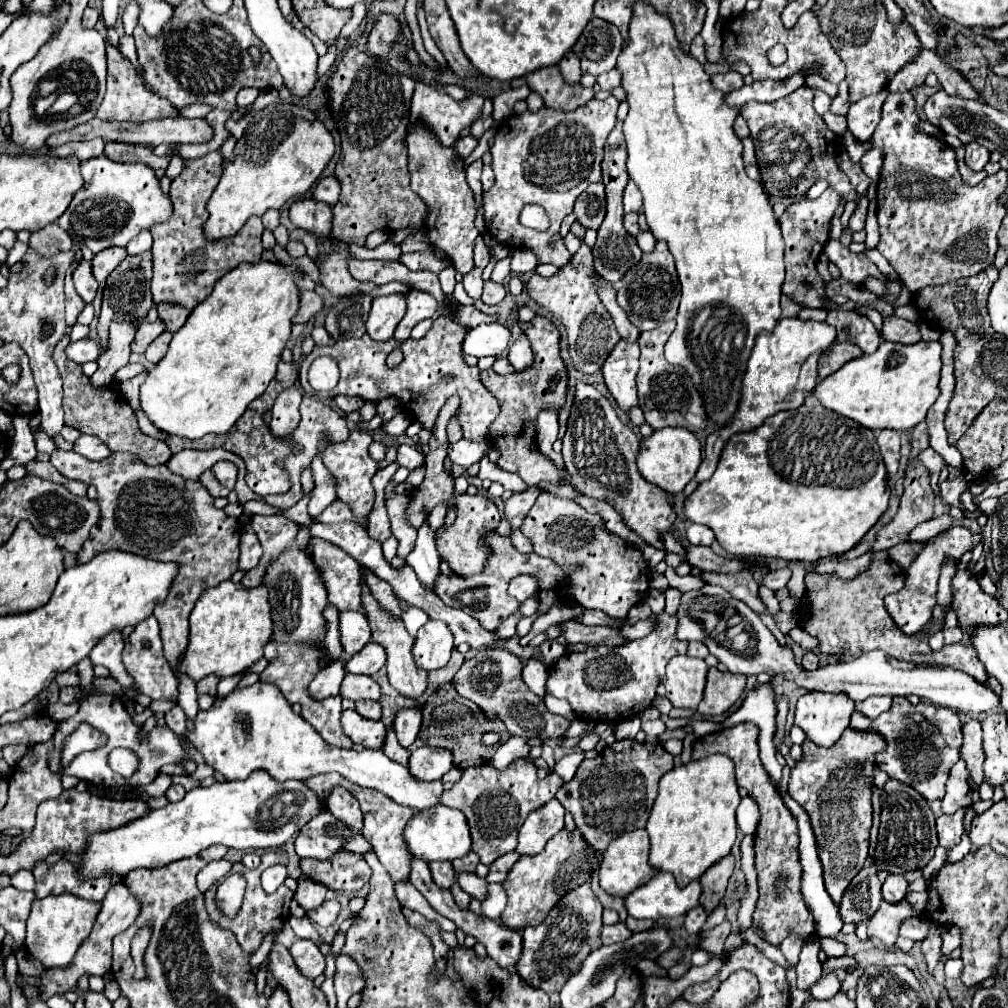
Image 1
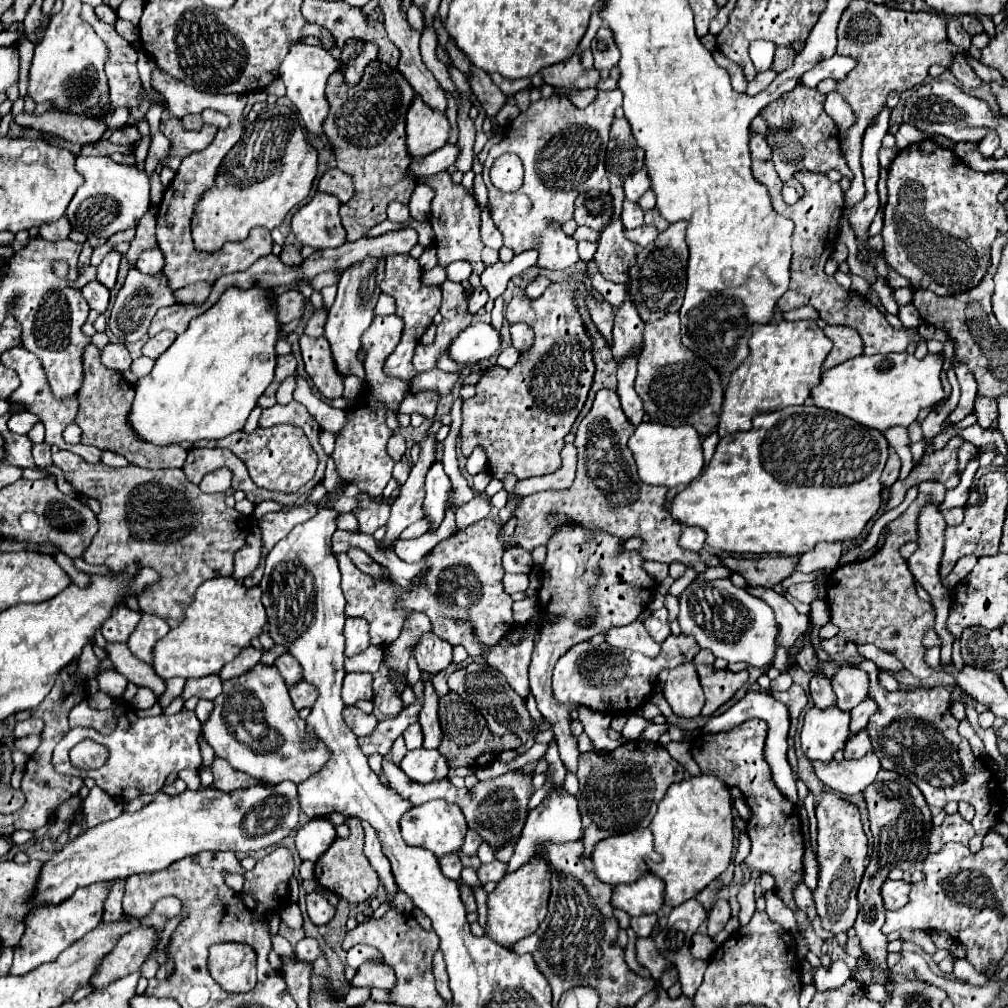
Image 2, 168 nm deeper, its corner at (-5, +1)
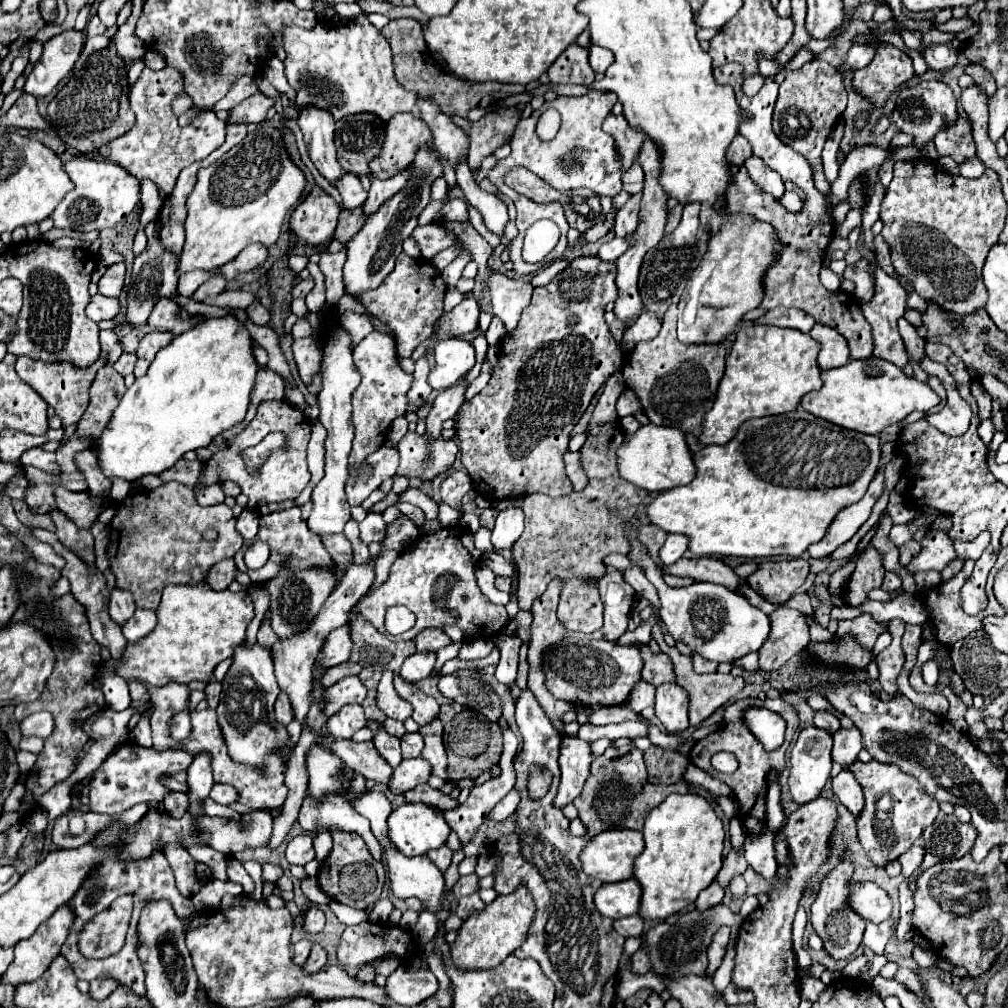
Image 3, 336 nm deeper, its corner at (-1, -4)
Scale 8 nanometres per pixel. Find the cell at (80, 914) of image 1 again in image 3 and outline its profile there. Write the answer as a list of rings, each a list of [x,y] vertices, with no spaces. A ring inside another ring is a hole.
[[[64,904],[60,906],[46,922],[42,922],[42,926],[36,930],[36,934],[32,934],[28,940],[22,940],[14,946],[14,962],[8,966],[6,974],[2,976],[2,984],[18,984],[18,982],[30,982],[30,980],[38,980],[46,968],[50,966],[52,958],[60,954],[62,944],[66,942],[66,934],[70,932],[74,914],[70,914],[70,908]]]

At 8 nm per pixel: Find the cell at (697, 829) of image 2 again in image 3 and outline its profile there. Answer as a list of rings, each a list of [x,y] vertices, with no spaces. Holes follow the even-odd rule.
[[[670,794],[652,810],[644,824],[646,848],[634,858],[634,878],[642,888],[638,916],[642,920],[666,920],[688,908],[710,886],[722,868],[724,824],[714,808],[696,794]]]

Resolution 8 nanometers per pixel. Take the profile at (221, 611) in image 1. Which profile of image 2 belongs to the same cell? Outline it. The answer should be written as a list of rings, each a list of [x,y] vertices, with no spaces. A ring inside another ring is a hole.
[[[216,577],[204,581],[194,597],[194,603],[184,613],[184,621],[170,629],[168,635],[154,647],[154,671],[162,679],[170,677],[206,677],[234,661],[242,649],[260,637],[268,623],[262,605],[260,587],[244,587],[234,577]]]

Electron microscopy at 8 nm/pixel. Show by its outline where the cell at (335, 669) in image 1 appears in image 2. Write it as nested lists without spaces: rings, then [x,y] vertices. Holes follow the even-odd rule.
[[[300,681],[298,685],[294,685],[294,689],[290,689],[290,699],[298,711],[302,707],[312,707],[318,699],[318,689],[308,681]]]

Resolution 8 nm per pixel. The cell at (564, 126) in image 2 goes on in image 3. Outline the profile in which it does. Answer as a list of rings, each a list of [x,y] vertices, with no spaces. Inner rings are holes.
[[[588,92],[584,96],[558,96],[554,102],[546,102],[540,110],[534,110],[530,118],[526,120],[520,120],[518,124],[518,130],[514,132],[514,138],[512,138],[512,154],[506,158],[506,160],[500,160],[498,166],[488,174],[488,178],[500,188],[500,192],[504,196],[508,196],[516,210],[518,210],[518,216],[516,216],[516,226],[520,230],[520,234],[516,236],[516,240],[510,242],[510,256],[512,256],[512,262],[514,262],[514,272],[518,276],[526,276],[526,274],[532,274],[532,272],[538,272],[542,268],[546,268],[548,264],[552,264],[554,260],[562,258],[568,250],[568,242],[566,242],[566,232],[568,232],[568,222],[564,218],[564,210],[560,206],[560,202],[550,202],[550,204],[536,204],[532,200],[528,200],[526,196],[514,192],[506,182],[504,182],[504,176],[516,168],[516,166],[522,166],[530,172],[534,172],[536,176],[540,176],[542,180],[546,180],[552,188],[556,190],[574,190],[574,188],[590,188],[594,190],[596,194],[606,194],[606,196],[616,196],[620,190],[622,190],[622,166],[618,162],[618,150],[616,150],[616,142],[610,134],[604,134],[602,132],[602,118],[606,118],[606,114],[610,114],[612,106],[616,104],[616,94],[614,92]],[[546,108],[556,108],[562,116],[562,126],[556,134],[554,140],[550,142],[544,142],[536,136],[536,122],[540,118],[540,114],[546,110]],[[540,218],[550,218],[558,224],[560,228],[560,240],[556,244],[556,248],[544,258],[544,262],[538,262],[538,264],[528,264],[522,260],[522,240],[524,240],[524,234],[526,230]]]

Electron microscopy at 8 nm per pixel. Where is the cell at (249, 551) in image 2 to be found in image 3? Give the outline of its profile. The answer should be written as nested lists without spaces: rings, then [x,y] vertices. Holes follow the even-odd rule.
[[[222,560],[218,564],[214,564],[210,568],[210,572],[206,574],[206,584],[212,588],[212,590],[226,590],[228,584],[234,580],[234,574],[236,574],[236,564],[234,560]]]

